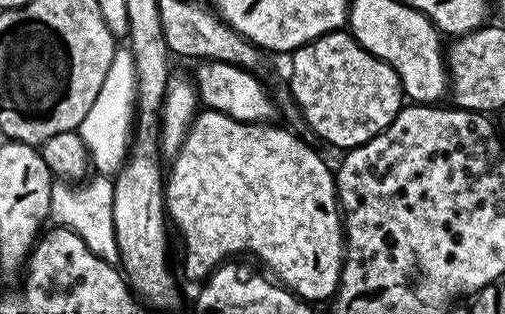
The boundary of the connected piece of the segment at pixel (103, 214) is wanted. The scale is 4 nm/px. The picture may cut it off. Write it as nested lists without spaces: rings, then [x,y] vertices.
[[[108,176],[95,177],[89,177],[83,184],[73,184],[68,180],[53,181],[50,218],[55,225],[64,226],[67,230],[73,230],[78,236],[82,236],[82,240],[90,248],[90,252],[94,252],[94,256],[116,264],[120,262],[120,248],[114,226],[113,179]]]

